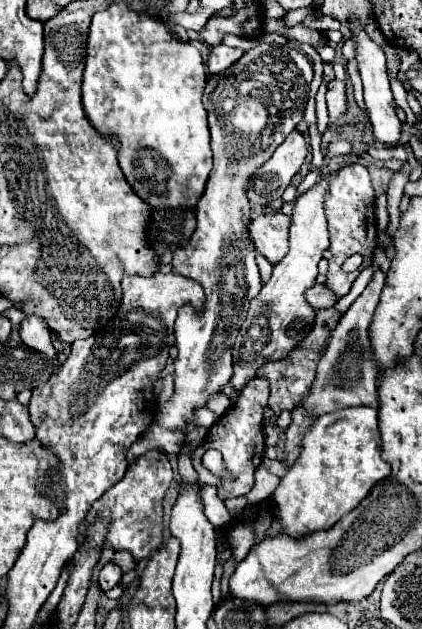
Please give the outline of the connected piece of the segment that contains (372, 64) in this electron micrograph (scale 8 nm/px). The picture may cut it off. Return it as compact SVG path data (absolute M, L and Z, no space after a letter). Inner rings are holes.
M352 21L350 23L352 33L356 35L356 59L360 65L360 75L362 75L362 83L364 83L364 101L366 101L366 109L370 115L370 123L374 129L374 137L378 143L382 143L384 147L396 147L400 143L400 133L402 133L402 121L396 115L396 103L390 91L390 81L388 81L388 73L386 73L386 57L382 53L382 49L364 33L364 25L360 21Z

